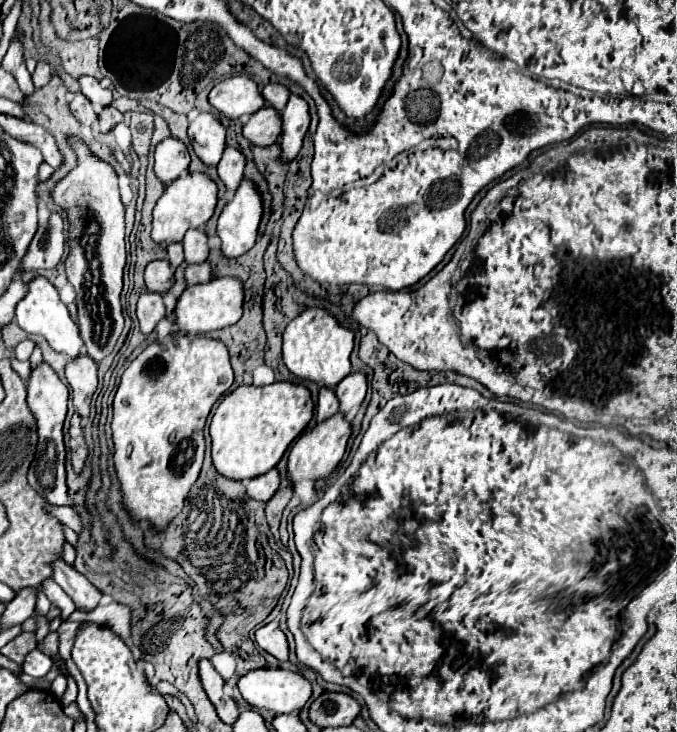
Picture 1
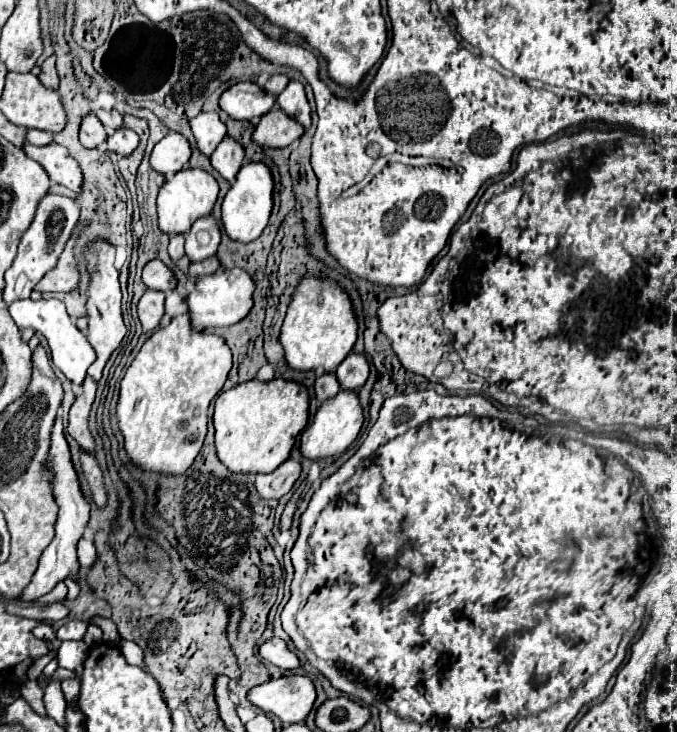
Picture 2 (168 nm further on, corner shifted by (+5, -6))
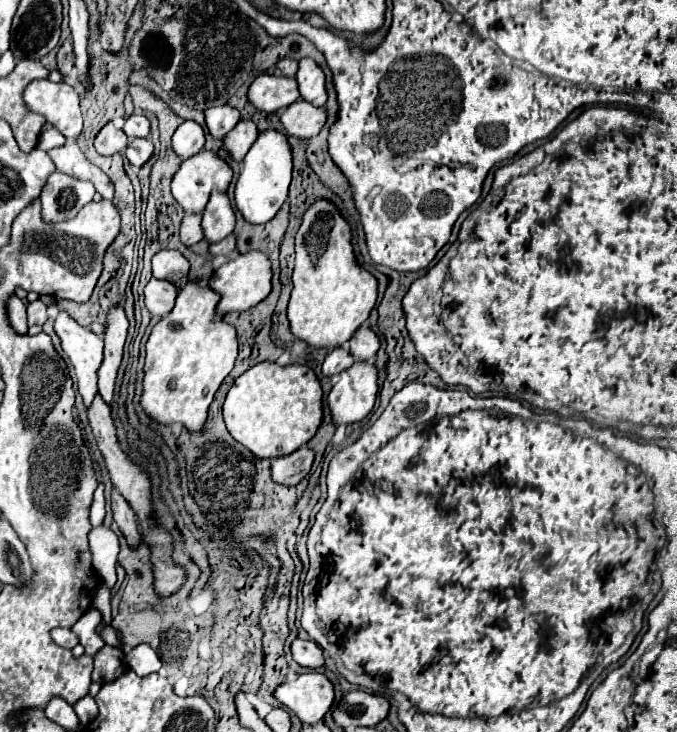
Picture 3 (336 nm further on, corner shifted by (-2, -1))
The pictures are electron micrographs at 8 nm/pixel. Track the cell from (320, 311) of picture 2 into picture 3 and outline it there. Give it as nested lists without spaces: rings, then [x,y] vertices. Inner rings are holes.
[[[316,199],[306,213],[302,215],[300,229],[294,237],[294,249],[296,249],[296,267],[292,275],[292,295],[288,303],[288,319],[290,329],[298,339],[304,339],[312,347],[324,347],[334,349],[336,345],[344,345],[352,333],[368,319],[378,293],[378,281],[372,273],[362,269],[354,257],[352,249],[352,231],[346,219],[340,215],[334,203],[328,199]]]

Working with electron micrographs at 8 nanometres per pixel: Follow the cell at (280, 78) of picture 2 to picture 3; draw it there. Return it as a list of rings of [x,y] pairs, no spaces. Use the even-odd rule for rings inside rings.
[[[280,59],[280,61],[276,63],[276,67],[278,67],[278,71],[280,71],[282,75],[294,77],[296,71],[298,71],[298,61],[296,61],[296,59]]]

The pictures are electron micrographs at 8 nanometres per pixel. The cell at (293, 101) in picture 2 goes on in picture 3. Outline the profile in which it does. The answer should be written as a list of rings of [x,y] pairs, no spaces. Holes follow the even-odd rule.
[[[310,57],[300,59],[300,69],[296,73],[296,79],[298,79],[302,99],[310,101],[316,107],[322,107],[328,101],[326,77],[314,59]]]

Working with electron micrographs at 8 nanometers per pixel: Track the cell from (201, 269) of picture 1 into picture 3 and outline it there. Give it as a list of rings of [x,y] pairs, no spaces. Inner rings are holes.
[[[234,233],[228,235],[226,239],[222,239],[220,243],[212,243],[212,245],[210,245],[210,253],[212,253],[214,257],[218,257],[218,255],[228,257],[234,249],[236,249],[236,235],[234,235]]]

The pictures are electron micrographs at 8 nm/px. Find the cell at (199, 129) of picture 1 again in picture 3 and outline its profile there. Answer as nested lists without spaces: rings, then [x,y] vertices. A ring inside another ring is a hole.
[[[224,105],[224,107],[212,107],[206,111],[206,125],[208,125],[208,131],[216,137],[216,139],[222,139],[230,129],[236,127],[236,123],[240,121],[240,111],[230,107],[230,105]]]

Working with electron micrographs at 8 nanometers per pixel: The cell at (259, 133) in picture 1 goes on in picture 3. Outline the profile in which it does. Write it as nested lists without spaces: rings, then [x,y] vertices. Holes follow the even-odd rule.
[[[298,99],[296,103],[292,103],[280,113],[280,121],[286,133],[300,139],[316,137],[324,127],[326,119],[328,119],[326,107],[314,107],[304,99]]]

